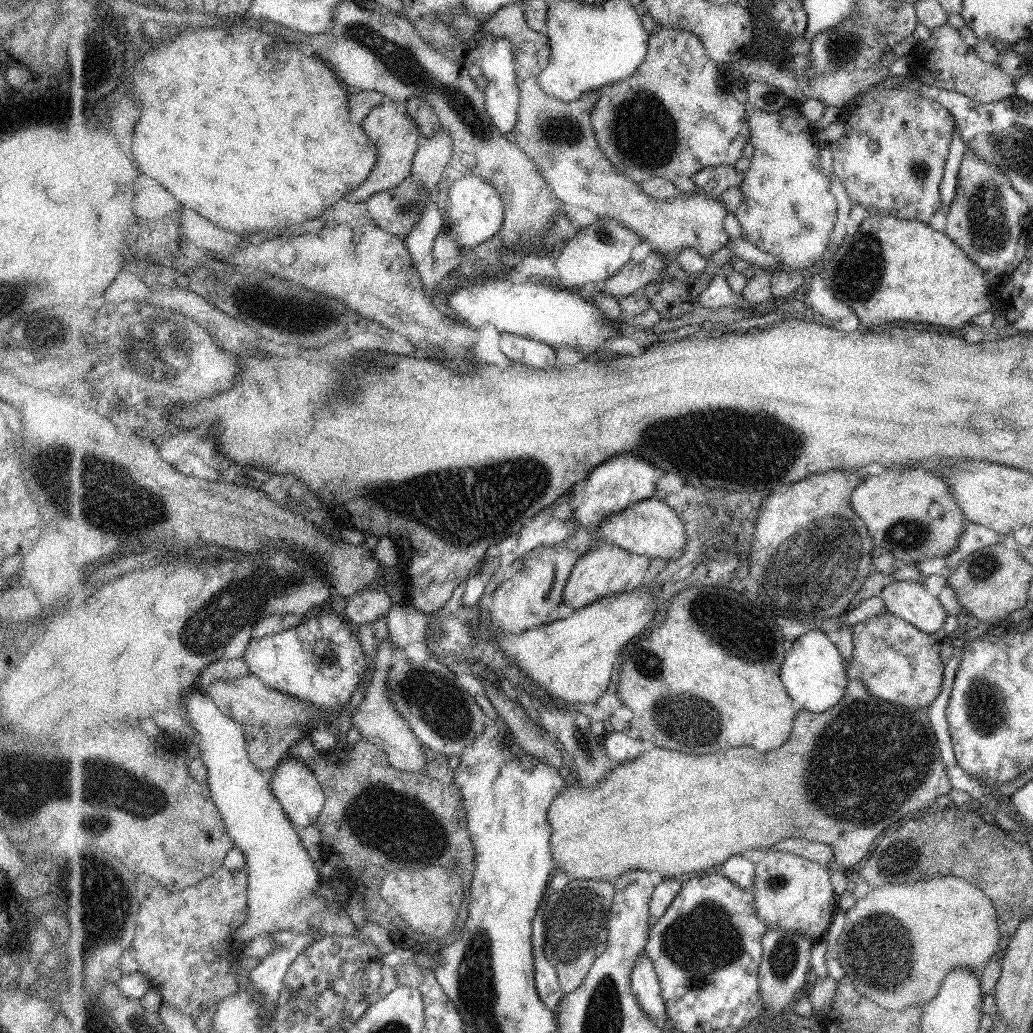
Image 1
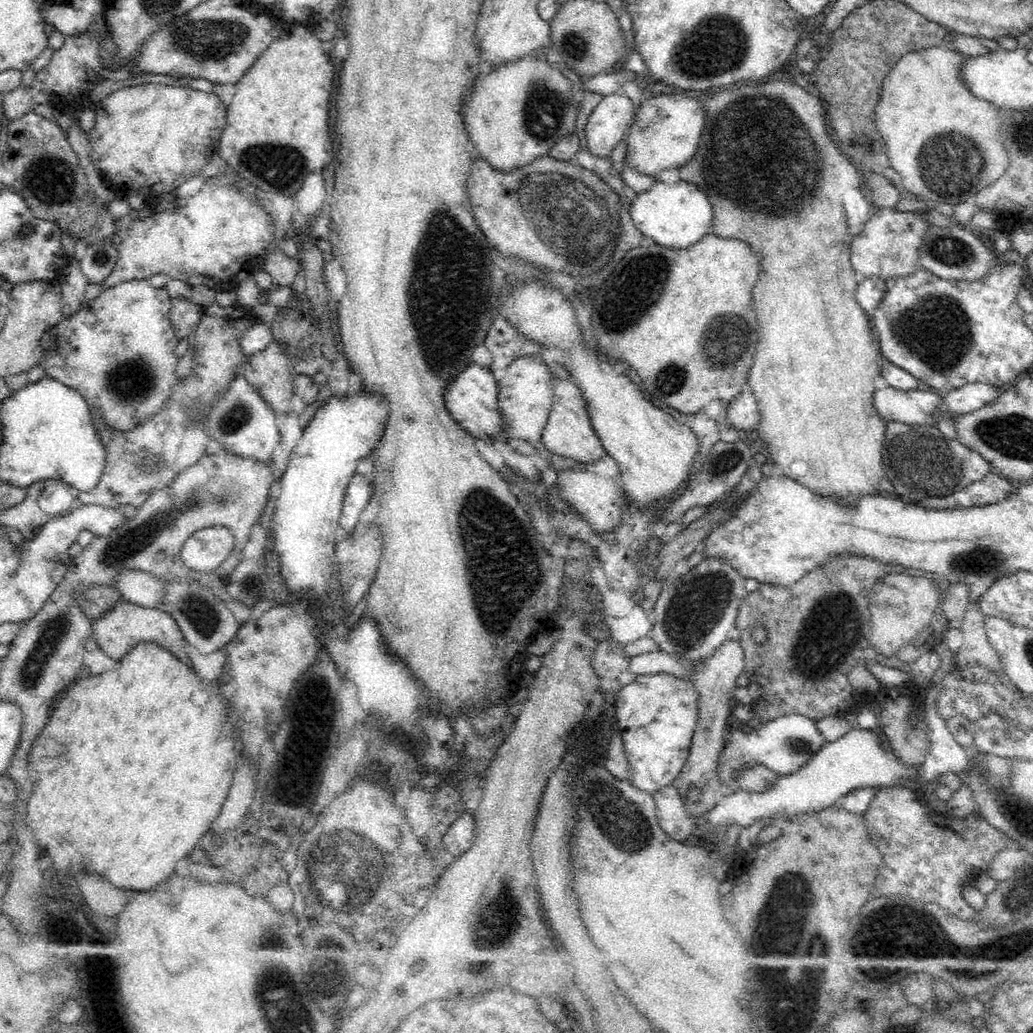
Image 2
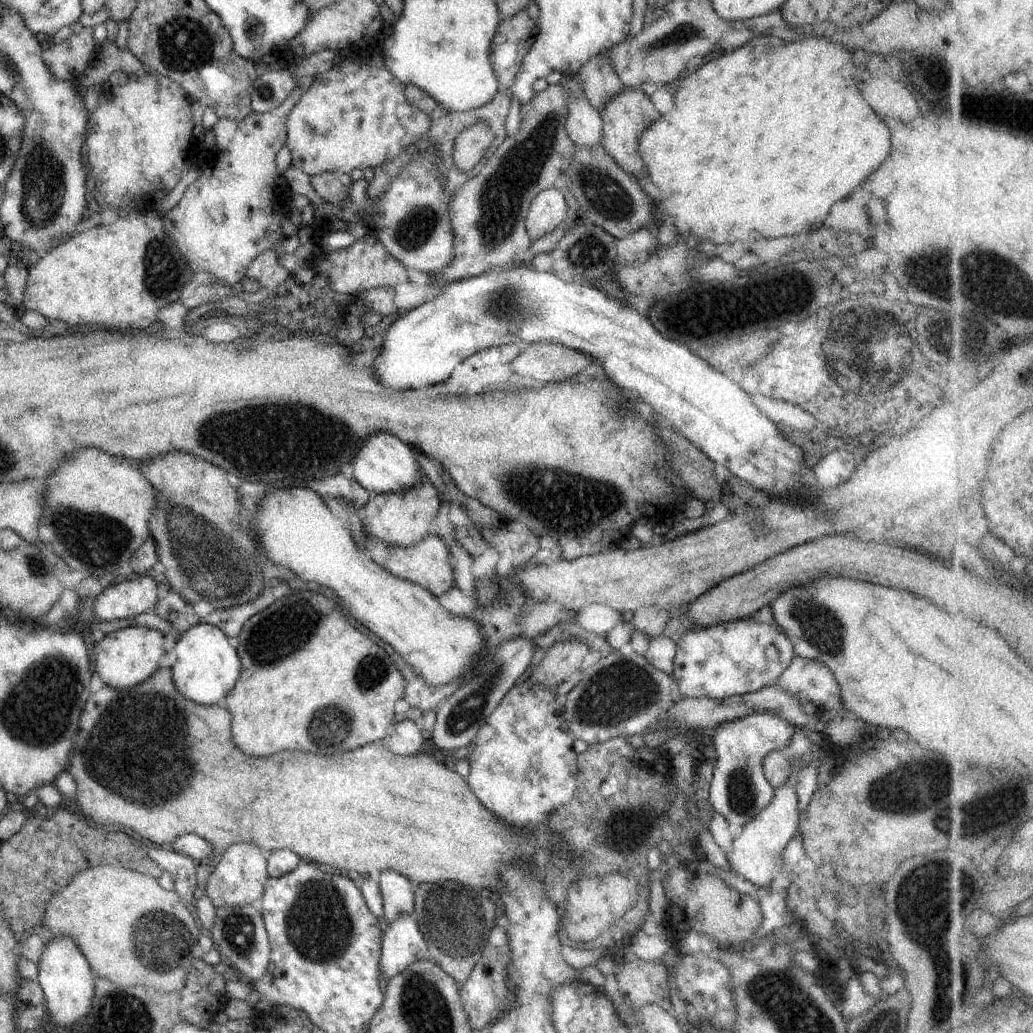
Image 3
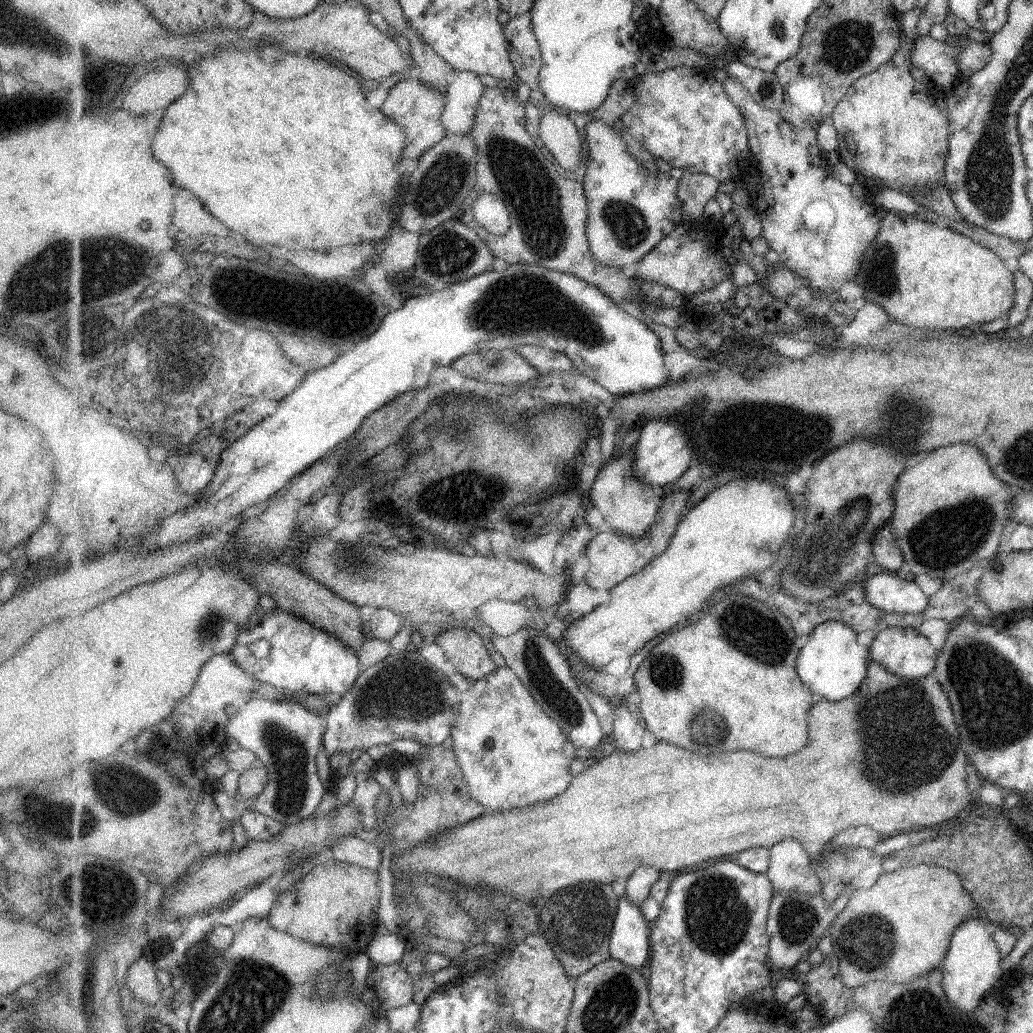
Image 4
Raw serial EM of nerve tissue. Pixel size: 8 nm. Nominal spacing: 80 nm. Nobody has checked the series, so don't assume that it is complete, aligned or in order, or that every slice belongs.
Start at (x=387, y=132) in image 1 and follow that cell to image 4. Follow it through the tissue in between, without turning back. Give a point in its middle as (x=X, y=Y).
(x=418, y=108)

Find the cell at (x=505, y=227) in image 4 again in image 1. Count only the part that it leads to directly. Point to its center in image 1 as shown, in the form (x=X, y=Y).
(x=477, y=211)

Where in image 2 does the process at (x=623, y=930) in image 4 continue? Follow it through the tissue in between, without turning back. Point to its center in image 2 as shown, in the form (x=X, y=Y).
(x=970, y=395)

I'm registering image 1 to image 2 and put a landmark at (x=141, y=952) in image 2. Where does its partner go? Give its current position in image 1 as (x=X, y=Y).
(x=75, y=148)

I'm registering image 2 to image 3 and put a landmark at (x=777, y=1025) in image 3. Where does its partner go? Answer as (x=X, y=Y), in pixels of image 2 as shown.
(x=1021, y=786)

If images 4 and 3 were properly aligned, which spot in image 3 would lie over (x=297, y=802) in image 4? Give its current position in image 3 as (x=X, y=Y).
(x=735, y=802)

